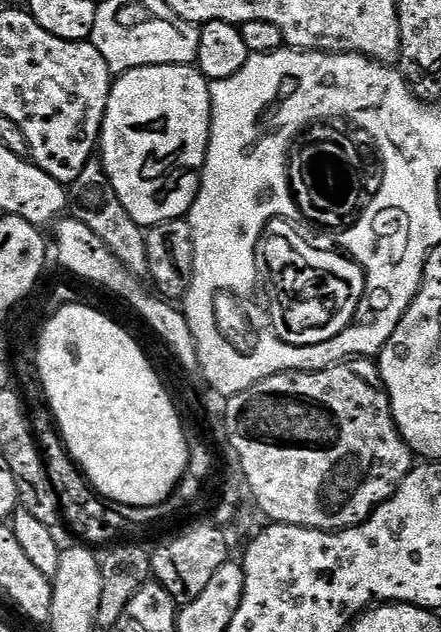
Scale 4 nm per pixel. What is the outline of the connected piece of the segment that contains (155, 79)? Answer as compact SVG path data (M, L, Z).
M193 65L140 67L113 80L101 126L99 162L105 166L107 177L115 189L115 197L123 201L123 209L127 209L127 213L142 229L154 227L163 221L186 218L193 208L211 133L209 85L210 80Z

